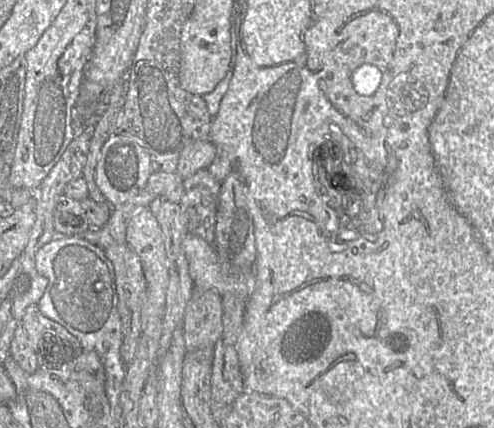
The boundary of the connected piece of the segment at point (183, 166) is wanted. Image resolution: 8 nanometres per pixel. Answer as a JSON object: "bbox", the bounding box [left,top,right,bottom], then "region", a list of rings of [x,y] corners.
{"bbox":[177,138,216,180],"region":[[[210,138],[195,141],[181,152],[177,163],[178,174],[185,180],[200,169],[208,169],[215,154],[216,147]]]}

